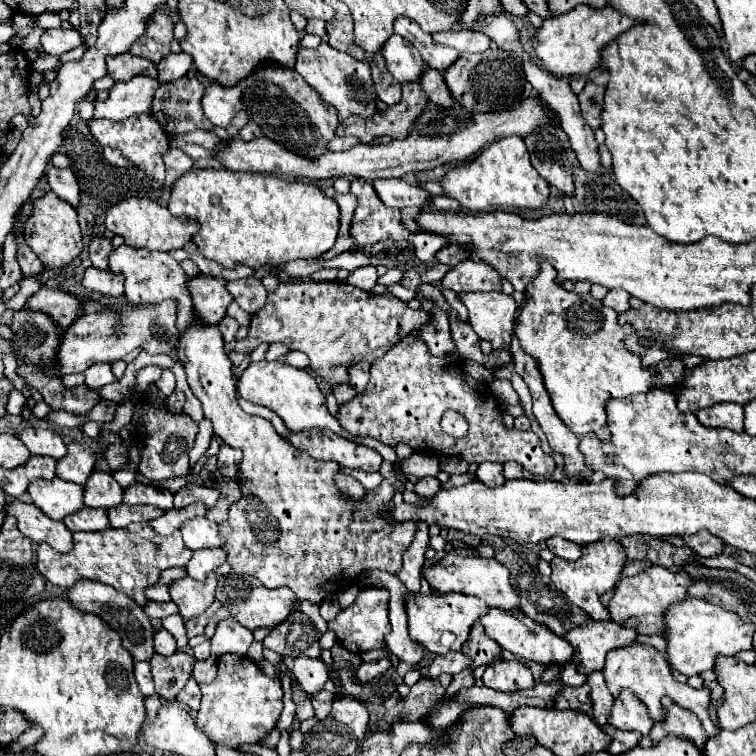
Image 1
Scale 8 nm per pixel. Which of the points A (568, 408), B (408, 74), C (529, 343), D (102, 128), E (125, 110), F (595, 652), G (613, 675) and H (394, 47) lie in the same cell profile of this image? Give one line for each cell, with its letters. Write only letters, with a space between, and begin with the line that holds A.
A C
B H
D
E
F
G

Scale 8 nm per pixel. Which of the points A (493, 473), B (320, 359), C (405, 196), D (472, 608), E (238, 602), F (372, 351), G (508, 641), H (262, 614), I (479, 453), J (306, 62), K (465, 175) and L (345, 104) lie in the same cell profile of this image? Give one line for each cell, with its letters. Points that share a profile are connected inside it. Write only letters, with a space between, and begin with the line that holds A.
A
B F
C
D
E H
G
I
J L
K

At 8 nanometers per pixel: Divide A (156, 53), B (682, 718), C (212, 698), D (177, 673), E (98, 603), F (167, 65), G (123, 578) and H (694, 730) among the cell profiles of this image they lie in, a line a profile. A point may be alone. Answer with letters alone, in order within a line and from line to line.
A
B H
C
D
E
F
G

